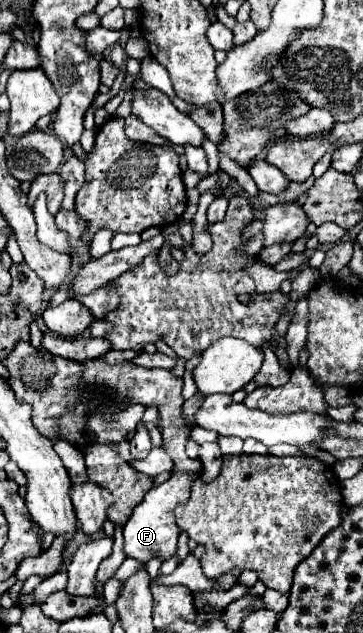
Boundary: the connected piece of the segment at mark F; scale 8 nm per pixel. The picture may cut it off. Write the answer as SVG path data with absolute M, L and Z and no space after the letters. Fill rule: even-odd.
M174 473L166 483L152 487L142 503L132 511L130 519L124 525L124 553L126 557L132 557L136 561L150 561L152 557L162 557L168 559L176 553L176 541L180 535L180 529L176 525L176 515L174 509L178 505L186 505L190 497L190 485L196 481L200 473Z

